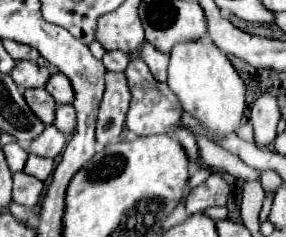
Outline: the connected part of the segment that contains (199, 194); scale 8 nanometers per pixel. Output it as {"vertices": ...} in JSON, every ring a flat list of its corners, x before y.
{"vertices":[[211,173,205,183,201,183,195,189,191,189,191,193,187,195,187,199,185,199,187,215,205,211,207,207,225,205,229,193,231,193,229,183,219,173]]}

